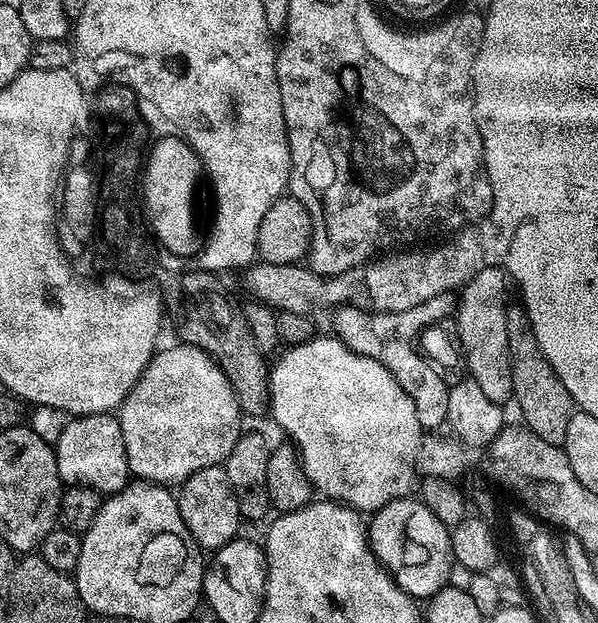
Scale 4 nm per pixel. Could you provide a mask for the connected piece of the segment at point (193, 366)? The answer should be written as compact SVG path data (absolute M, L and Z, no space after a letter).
M176 343L173 349L161 348L144 369L124 402L118 416L122 427L122 439L126 443L128 471L133 478L153 483L183 483L194 471L202 467L223 465L234 451L234 443L240 437L242 414L240 404L219 365L208 353L198 347Z

